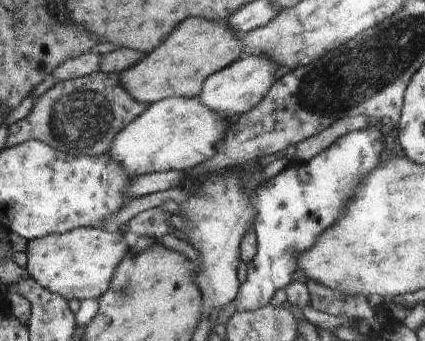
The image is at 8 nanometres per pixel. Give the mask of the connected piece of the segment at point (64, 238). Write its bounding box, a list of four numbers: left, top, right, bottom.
[25,228,128,300]

